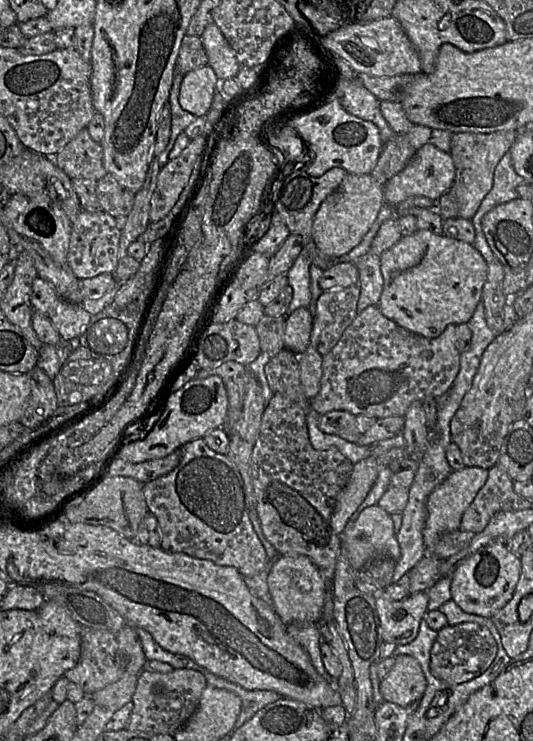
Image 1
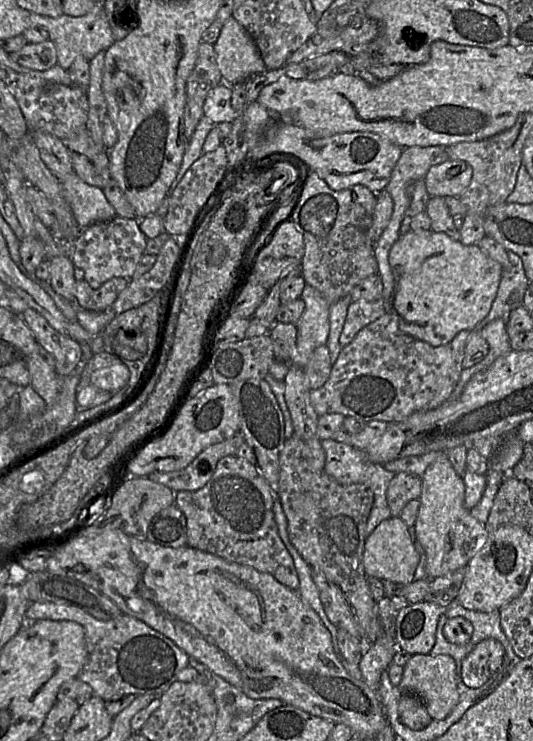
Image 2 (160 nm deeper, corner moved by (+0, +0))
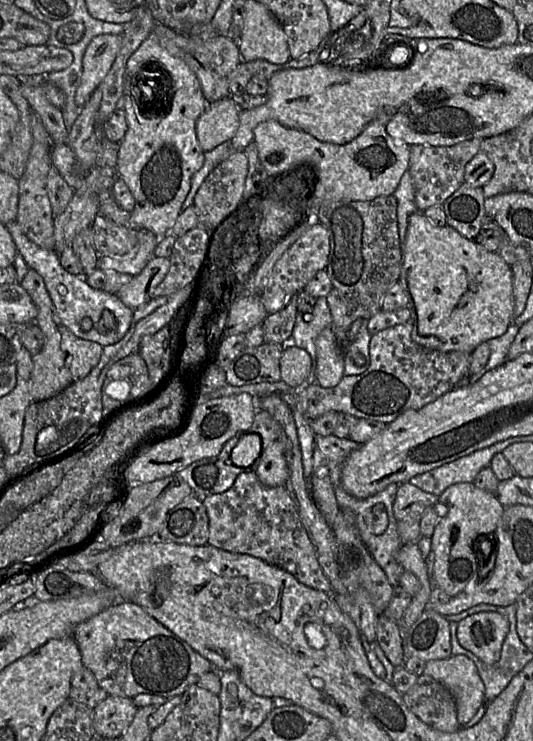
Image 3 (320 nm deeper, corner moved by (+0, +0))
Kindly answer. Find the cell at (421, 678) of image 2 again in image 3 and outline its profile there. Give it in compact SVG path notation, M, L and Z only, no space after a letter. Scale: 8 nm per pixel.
M464 655L427 661L424 675L434 678L451 692L461 725L469 722L485 703L484 683L475 663Z

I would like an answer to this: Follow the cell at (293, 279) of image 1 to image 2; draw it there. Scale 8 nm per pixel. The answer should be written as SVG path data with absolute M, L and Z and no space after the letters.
M306 284L302 295L305 310L298 321L297 341L290 363L305 368L314 349L327 343L330 331L329 303L313 286Z

